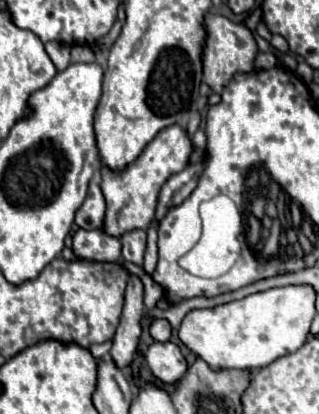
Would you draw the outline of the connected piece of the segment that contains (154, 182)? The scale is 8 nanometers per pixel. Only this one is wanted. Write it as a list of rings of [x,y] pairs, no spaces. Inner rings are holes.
[[[173,124],[173,126],[163,128],[145,146],[145,150],[139,154],[139,158],[133,160],[131,164],[127,164],[127,168],[123,168],[119,172],[119,178],[115,178],[115,172],[111,168],[103,166],[101,168],[101,190],[107,200],[103,232],[119,238],[123,232],[129,232],[135,228],[147,230],[155,218],[155,206],[157,206],[157,196],[159,196],[161,186],[165,184],[165,180],[171,174],[181,172],[189,164],[191,150],[193,150],[193,144],[191,144],[191,138],[187,136],[187,132],[181,126]]]

